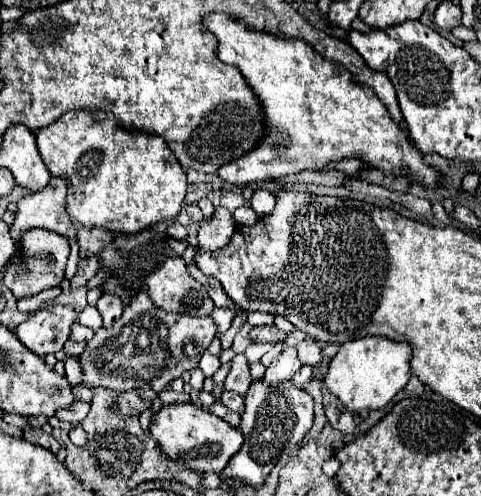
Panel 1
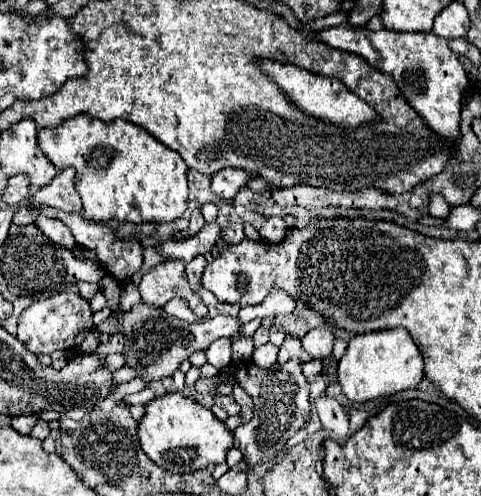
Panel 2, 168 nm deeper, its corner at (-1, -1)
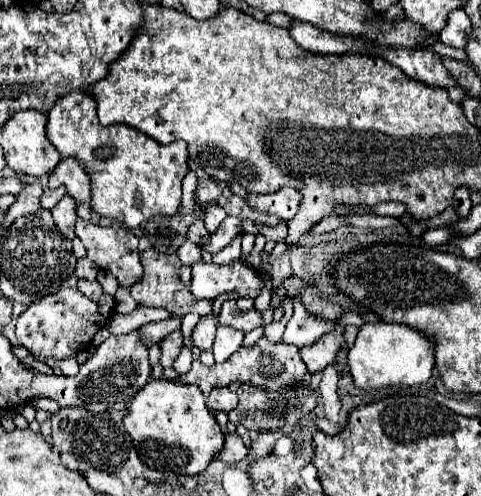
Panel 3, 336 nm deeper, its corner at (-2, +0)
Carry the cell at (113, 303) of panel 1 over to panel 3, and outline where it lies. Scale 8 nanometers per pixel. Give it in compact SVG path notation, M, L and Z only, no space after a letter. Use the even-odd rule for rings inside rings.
M78 280L78 290L82 292L82 294L86 294L88 298L92 298L92 300L98 300L100 296L102 296L102 286L98 284L98 282L88 282L88 280Z

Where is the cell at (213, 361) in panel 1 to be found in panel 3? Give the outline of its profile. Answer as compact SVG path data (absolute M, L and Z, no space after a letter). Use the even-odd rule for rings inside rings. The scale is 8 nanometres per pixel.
M218 326L218 334L212 348L216 362L226 362L242 346L242 338L244 332L240 330L232 330L230 326Z

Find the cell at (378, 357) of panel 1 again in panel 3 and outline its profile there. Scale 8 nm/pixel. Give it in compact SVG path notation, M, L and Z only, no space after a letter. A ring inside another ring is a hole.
M368 322L360 328L354 346L348 352L350 372L358 388L414 386L424 384L434 370L434 338L396 322Z

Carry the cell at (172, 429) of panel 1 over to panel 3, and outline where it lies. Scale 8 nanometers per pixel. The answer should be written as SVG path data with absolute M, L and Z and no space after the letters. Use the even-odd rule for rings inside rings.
M150 380L136 394L124 416L124 428L132 436L138 456L154 470L166 468L174 474L200 474L224 446L224 434L208 410L198 386L176 380Z

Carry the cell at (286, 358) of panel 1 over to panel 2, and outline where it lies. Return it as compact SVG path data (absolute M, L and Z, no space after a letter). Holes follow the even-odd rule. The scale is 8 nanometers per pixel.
M287 337L285 339L285 343L281 345L281 349L279 349L279 357L277 357L277 365L283 365L283 363L287 363L287 359L293 359L293 357L301 357L301 353L303 353L303 361L309 361L311 357L301 349L301 341L299 339L293 339L293 337Z

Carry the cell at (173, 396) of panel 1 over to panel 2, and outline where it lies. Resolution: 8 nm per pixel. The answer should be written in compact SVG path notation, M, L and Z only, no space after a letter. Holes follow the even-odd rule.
M147 385L143 391L139 391L139 393L135 393L135 395L125 395L123 401L125 401L125 403L131 403L131 405L137 405L137 403L147 405L147 403L151 403L155 397L157 397L157 393Z

